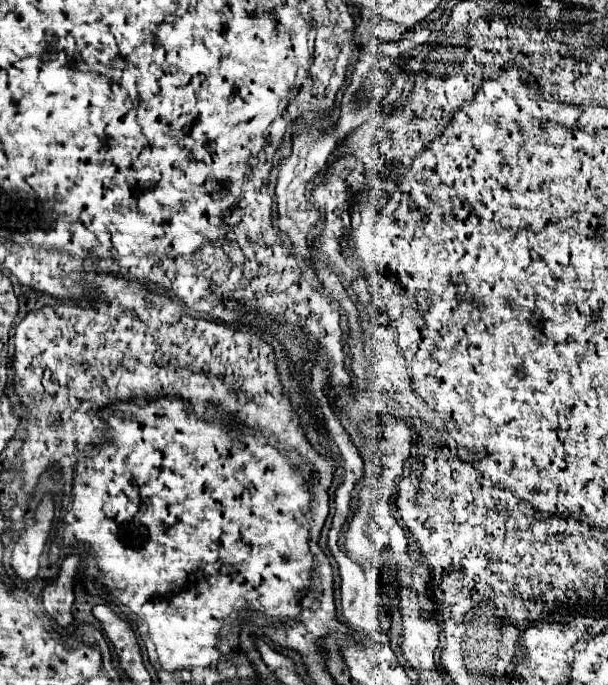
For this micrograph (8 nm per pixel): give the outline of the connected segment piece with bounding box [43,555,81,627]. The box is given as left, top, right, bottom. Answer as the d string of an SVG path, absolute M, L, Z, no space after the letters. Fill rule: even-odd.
M69 555L61 565L59 577L43 591L43 607L59 627L69 627L73 623L73 577L77 573L79 559L79 555Z

